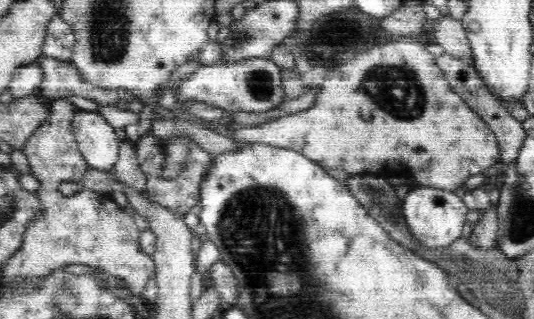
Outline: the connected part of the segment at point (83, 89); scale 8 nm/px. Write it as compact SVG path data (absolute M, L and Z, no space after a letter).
M46 55L35 63L42 68L42 84L39 96L52 101L58 98L75 96L92 100L98 104L115 104L124 99L127 102L139 101L136 96L124 90L102 90L98 86L86 84L72 63L66 63Z

